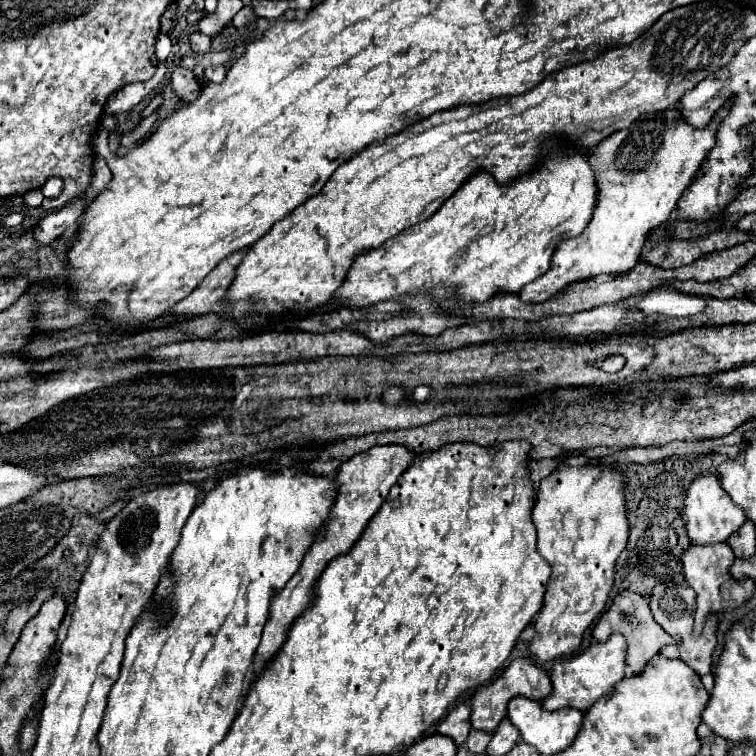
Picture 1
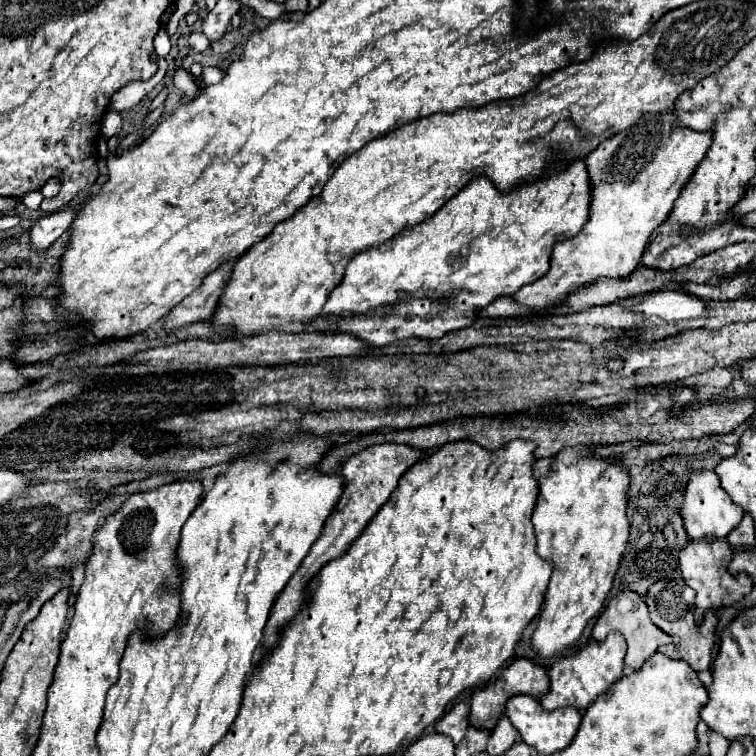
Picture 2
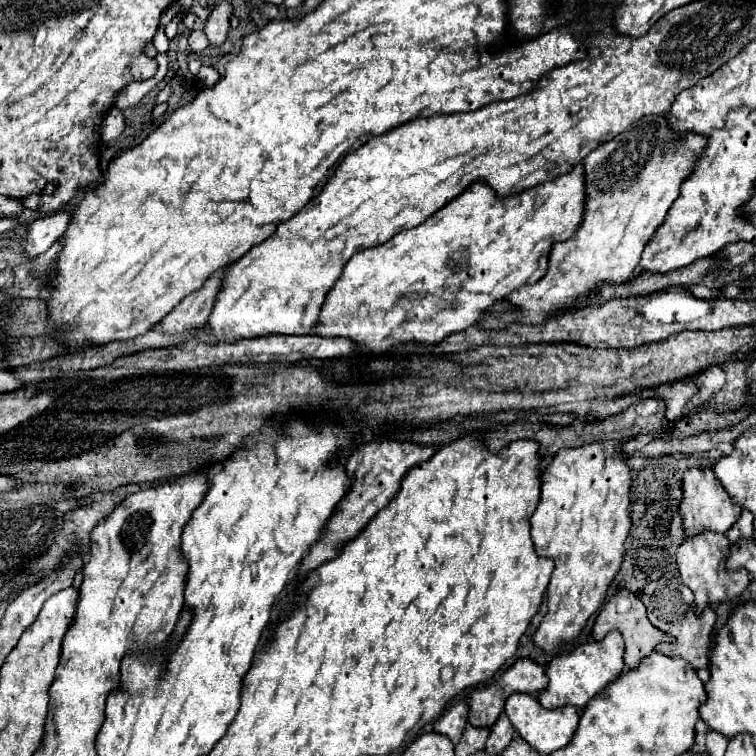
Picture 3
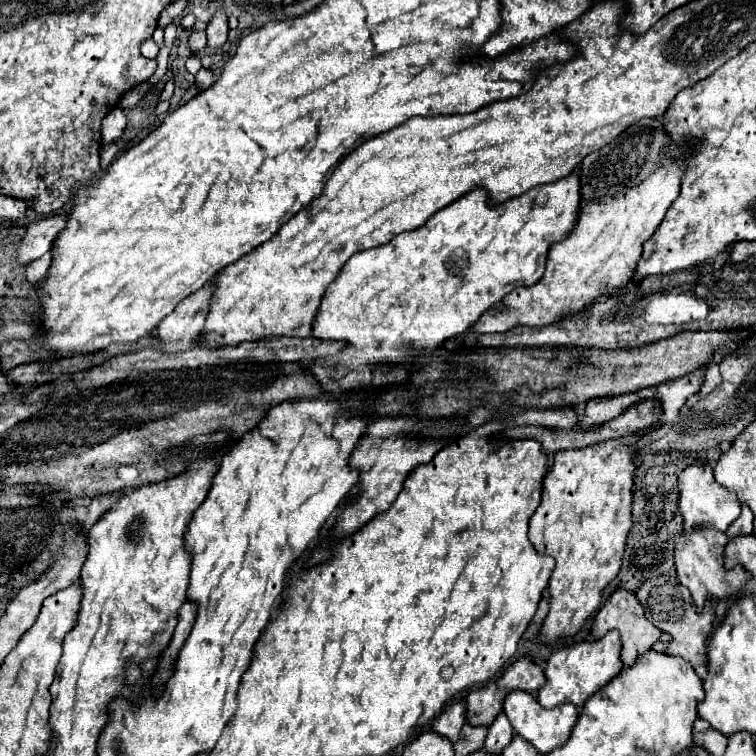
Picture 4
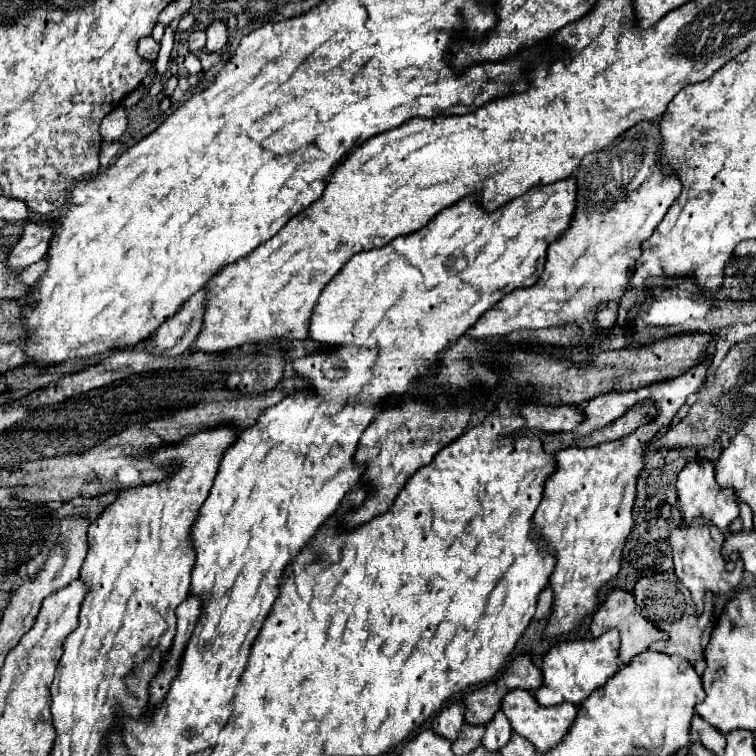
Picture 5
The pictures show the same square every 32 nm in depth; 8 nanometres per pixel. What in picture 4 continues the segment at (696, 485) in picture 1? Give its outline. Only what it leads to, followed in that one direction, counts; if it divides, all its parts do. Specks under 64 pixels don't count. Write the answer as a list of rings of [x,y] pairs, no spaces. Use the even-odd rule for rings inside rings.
[[[692,464],[678,476],[678,490],[680,490],[680,514],[684,518],[684,530],[690,532],[694,526],[712,524],[716,530],[726,532],[728,526],[740,516],[740,502],[736,496],[716,484],[714,470],[708,464]]]

